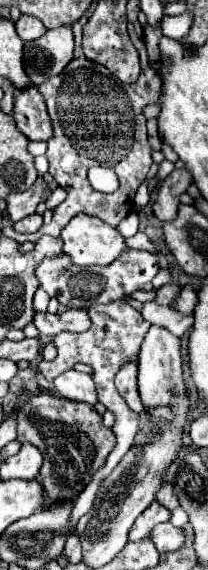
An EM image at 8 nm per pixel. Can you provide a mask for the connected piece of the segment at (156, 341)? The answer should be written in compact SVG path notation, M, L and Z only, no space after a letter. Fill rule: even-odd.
M150 327L150 333L146 333L146 339L142 343L140 355L138 355L138 393L144 405L144 415L148 419L148 429L150 435L158 435L160 423L152 417L150 409L156 407L166 407L178 397L186 397L186 383L182 377L182 341L172 335L164 327Z

